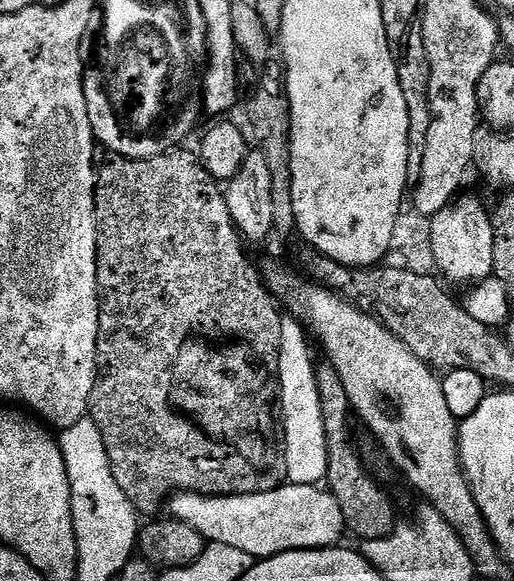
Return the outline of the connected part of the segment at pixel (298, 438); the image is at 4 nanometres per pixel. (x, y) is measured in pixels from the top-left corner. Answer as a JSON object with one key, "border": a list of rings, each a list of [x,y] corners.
{"border":[[[296,319],[281,320],[281,344],[279,345],[279,419],[283,424],[283,450],[285,452],[285,479],[308,487],[320,484],[327,473],[327,433],[323,409],[317,388],[315,358],[309,352],[305,340],[306,328]]]}

